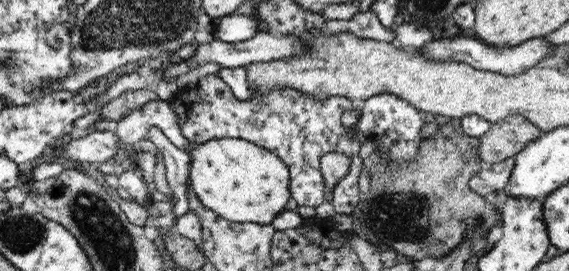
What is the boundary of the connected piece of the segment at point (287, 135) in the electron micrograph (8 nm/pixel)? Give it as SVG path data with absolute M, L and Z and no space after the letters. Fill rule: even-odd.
M213 74L202 77L190 90L180 90L171 104L172 111L180 119L182 133L190 143L240 138L280 157L288 166L290 194L298 205L316 207L324 202L325 181L320 159L330 152L346 154L350 157L351 170L332 190L332 204L338 214L357 212L362 200L359 186L359 177L363 172L363 159L359 156L361 144L359 140L351 140L341 122L345 112L357 110L356 102L339 96L317 102L294 89L274 89L263 95L252 92L251 98L240 102L232 89Z

